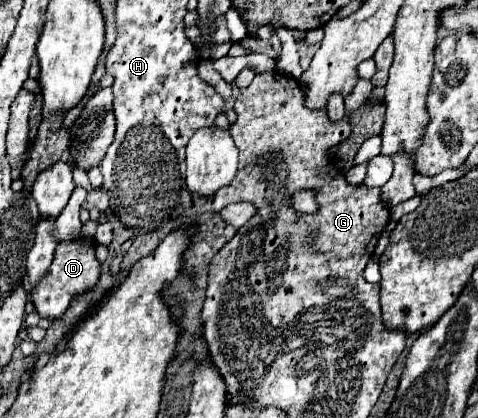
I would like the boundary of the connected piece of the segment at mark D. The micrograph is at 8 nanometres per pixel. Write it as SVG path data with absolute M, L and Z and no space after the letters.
M77 238L69 244L65 244L65 242L59 244L45 278L31 292L35 310L39 312L39 316L43 316L51 322L59 320L75 298L83 296L85 292L89 292L91 288L97 286L99 274L101 274L101 262L95 258L95 242L93 240Z

